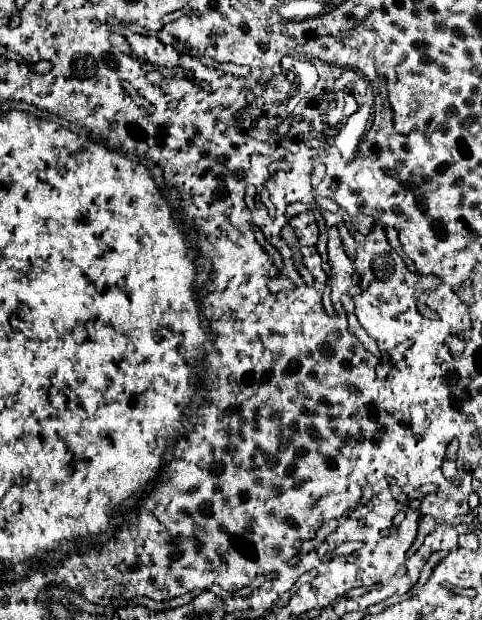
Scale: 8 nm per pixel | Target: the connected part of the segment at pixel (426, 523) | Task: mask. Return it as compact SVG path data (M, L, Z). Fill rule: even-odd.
M421 510L421 512L418 518L417 535L412 546L406 553L407 558L412 556L421 547L425 538L436 528L435 517L429 514L429 510Z

